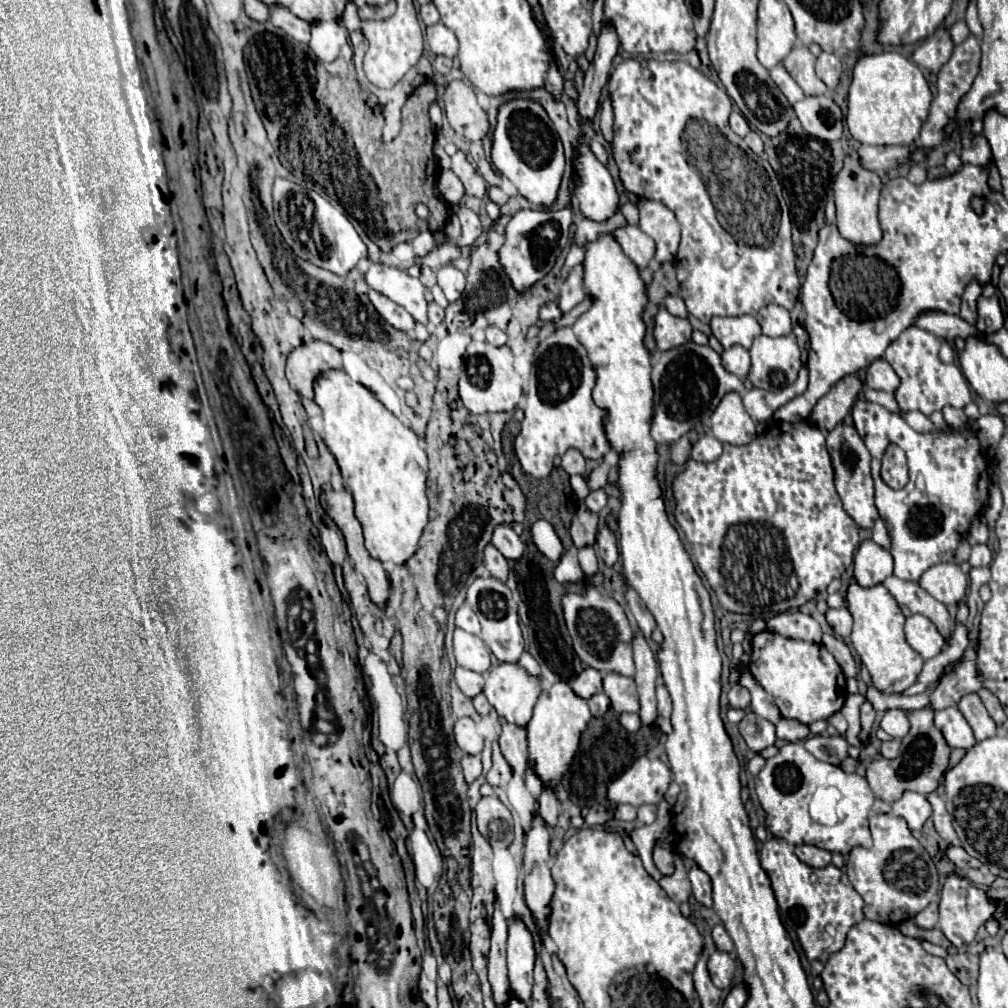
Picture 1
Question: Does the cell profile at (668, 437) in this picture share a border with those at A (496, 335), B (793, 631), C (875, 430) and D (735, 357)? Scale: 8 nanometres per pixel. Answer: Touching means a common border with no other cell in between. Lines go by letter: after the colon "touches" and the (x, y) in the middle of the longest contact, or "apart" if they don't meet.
A: apart
B: apart
C: apart
D: touches (729, 371)

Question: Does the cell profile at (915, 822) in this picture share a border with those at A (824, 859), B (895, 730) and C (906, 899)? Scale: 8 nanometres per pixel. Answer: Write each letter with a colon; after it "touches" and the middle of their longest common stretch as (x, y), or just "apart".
A: apart
B: apart
C: touches (905, 821)

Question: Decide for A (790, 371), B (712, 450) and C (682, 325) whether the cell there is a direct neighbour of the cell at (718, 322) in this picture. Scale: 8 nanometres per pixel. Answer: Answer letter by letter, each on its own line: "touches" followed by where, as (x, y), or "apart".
A: touches (754, 339)
B: apart
C: apart

